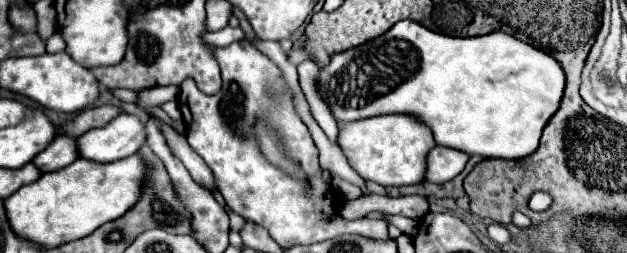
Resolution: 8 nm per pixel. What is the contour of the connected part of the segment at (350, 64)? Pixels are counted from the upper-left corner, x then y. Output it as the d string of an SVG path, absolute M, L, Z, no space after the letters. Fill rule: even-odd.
M401 20L383 36L335 54L331 64L321 68L319 90L331 106L335 120L353 122L377 114L411 114L433 128L435 142L441 146L459 148L483 158L517 160L537 150L547 120L559 108L565 90L565 72L551 54L505 32L455 38L431 32L413 20Z

